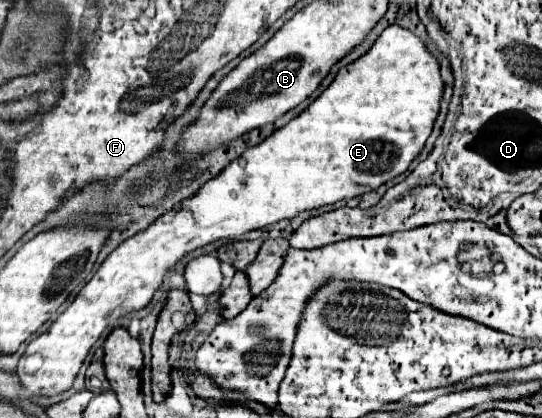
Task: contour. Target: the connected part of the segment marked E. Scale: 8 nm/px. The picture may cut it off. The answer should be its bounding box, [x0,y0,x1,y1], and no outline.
[16,25,444,397]

